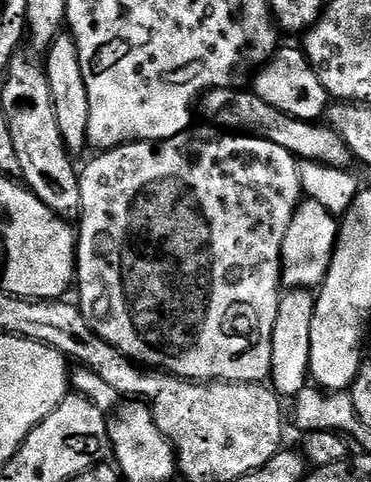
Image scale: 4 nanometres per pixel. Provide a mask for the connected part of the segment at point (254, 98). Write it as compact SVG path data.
M241 87L232 89L211 89L199 102L199 113L206 117L209 121L214 121L214 126L220 127L225 131L236 131L241 135L258 137L259 139L267 139L267 143L276 143L279 147L283 147L287 151L291 151L293 156L302 161L318 161L327 167L335 167L336 169L349 169L354 164L355 158L352 151L347 147L347 143L343 143L343 139L339 139L339 135L335 135L335 131L330 129L324 123L310 123L300 121L294 117L287 116L283 111L279 111L275 107L271 107L271 103L263 103L263 99L259 99L259 95L252 91L246 91Z

